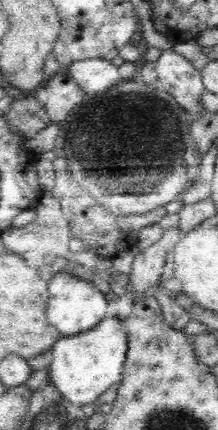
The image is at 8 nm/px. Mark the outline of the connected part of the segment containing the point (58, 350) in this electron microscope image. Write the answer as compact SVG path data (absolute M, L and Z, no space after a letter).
M116 317L105 318L90 330L62 337L53 344L48 383L78 407L92 404L121 381L127 350L128 335L123 322Z

